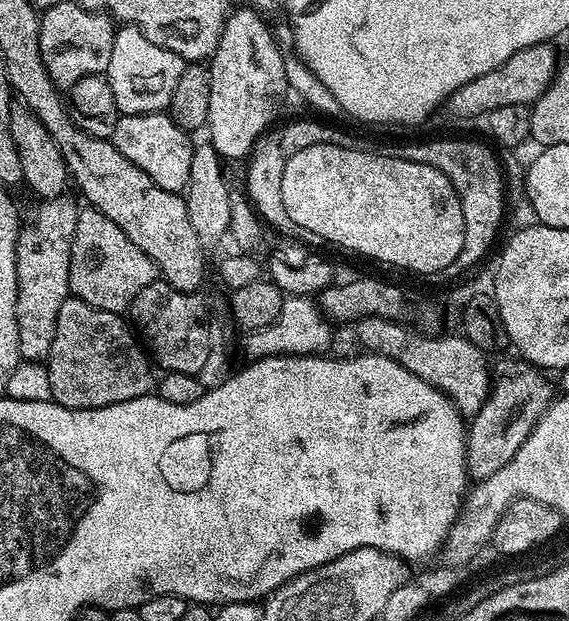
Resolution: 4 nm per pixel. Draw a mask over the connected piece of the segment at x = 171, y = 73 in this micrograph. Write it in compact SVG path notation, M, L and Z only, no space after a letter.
M122 24L113 35L107 74L118 114L143 115L168 110L171 95L175 95L175 87L179 84L186 64L182 57L175 55L175 51L167 51L167 47L151 43L151 39L147 39L147 35L143 35L143 31L135 26Z

